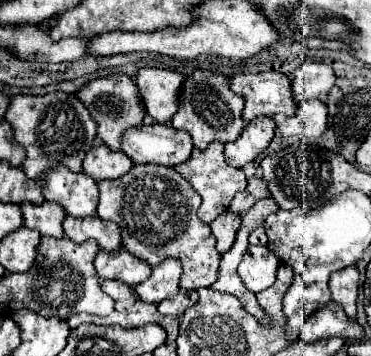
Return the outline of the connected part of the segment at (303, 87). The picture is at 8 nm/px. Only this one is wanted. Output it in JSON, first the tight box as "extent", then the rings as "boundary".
{"extent":[293,64,335,102],"boundary":[[[303,64],[293,78],[293,92],[295,92],[295,102],[305,102],[305,100],[321,100],[327,102],[329,90],[335,86],[335,72],[329,64]]]}

